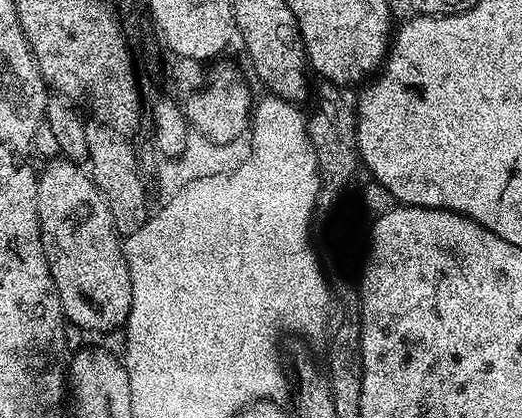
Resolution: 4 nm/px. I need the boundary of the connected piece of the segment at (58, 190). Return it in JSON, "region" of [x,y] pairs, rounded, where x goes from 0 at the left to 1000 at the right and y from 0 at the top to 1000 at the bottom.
{"region":[[[103,380],[90,395],[96,397],[82,414],[71,416],[69,505],[80,545],[80,589],[92,620],[92,648],[115,706],[119,751],[136,780],[151,778],[180,797],[203,797],[209,787],[232,789],[253,734],[253,667],[236,579],[218,543],[215,505],[199,467],[180,445],[178,421],[155,392]]]}

